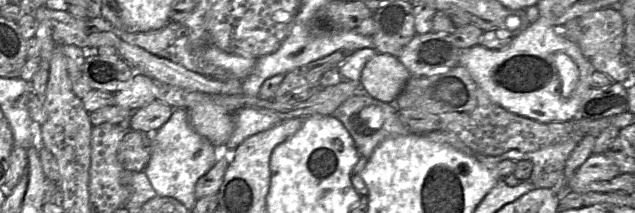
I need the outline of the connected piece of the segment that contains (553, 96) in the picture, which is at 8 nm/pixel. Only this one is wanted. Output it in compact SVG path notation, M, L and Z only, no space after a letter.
M544 17L530 24L504 49L491 50L481 45L462 50L459 65L465 67L482 90L504 109L539 122L566 122L579 117L582 100L591 86L595 69L581 49Z

